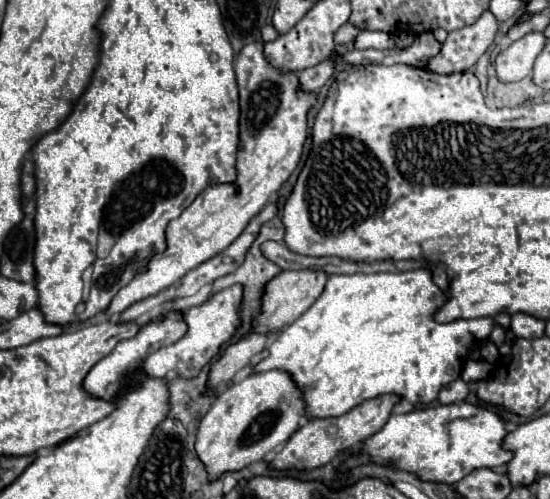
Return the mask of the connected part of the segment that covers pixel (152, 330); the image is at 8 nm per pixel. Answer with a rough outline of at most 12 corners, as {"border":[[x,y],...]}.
{"border":[[179,312],[145,324],[91,368],[83,388],[111,400],[123,374],[177,342],[187,326]]}

